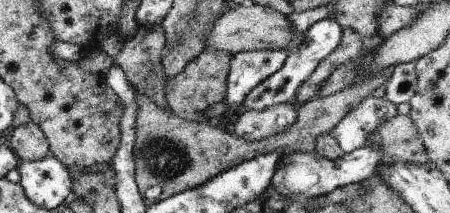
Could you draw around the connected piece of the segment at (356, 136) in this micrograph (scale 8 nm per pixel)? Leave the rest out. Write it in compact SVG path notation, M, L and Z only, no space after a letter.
M370 94L333 128L332 135L345 154L348 154L364 147L367 136L382 121L396 114L397 105L384 97L376 98Z

